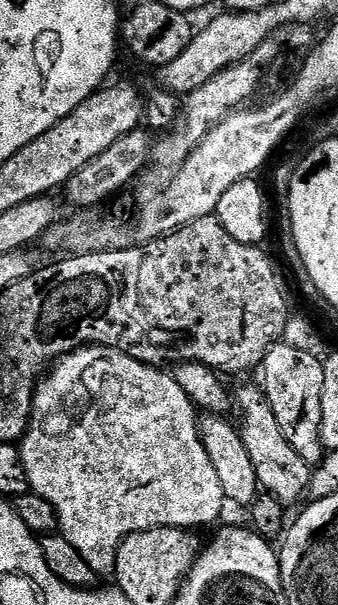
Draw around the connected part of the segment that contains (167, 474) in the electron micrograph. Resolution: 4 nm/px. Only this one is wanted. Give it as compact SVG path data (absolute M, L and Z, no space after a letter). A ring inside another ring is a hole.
M85 346L77 348L74 355L62 356L55 361L51 369L52 377L44 384L44 389L40 393L35 393L31 401L31 427L29 427L22 443L19 445L20 457L26 470L28 487L34 493L37 492L50 507L56 511L56 520L60 523L59 531L68 539L70 546L82 554L86 560L86 566L90 566L92 576L111 577L116 570L116 552L120 548L120 543L130 534L135 532L145 532L151 528L182 528L185 530L196 530L199 524L212 524L224 512L226 501L222 484L218 482L218 474L214 471L214 465L210 462L210 454L200 441L200 425L198 423L198 409L193 404L186 390L178 386L175 375L168 376L159 367L151 364L143 364L140 360L135 360L127 356L125 352L119 352L116 348L101 348L99 346ZM76 359L92 360L89 364L84 364L76 372ZM80 412L80 417L72 421L68 416L76 416ZM44 416L52 416L45 424L40 424Z

